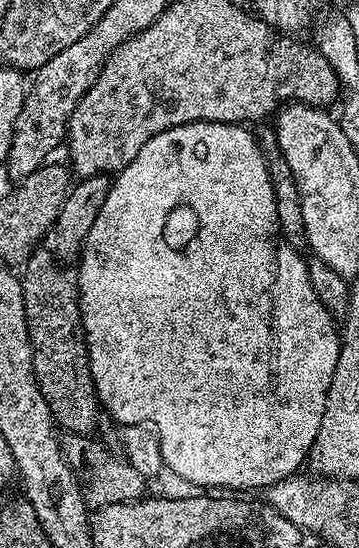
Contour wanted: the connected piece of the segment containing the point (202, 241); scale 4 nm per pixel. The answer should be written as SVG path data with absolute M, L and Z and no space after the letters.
M193 122L192 124L180 124L152 136L140 152L136 152L136 160L128 164L113 179L108 200L104 200L104 208L100 208L100 216L96 216L96 224L92 224L88 236L82 245L82 252L76 262L76 273L78 275L78 303L82 313L82 327L86 333L86 347L88 348L88 360L90 361L90 371L94 381L94 390L98 394L98 401L101 409L106 410L122 426L140 424L149 426L158 431L160 440L160 452L164 452L164 467L171 470L178 478L183 478L186 482L191 482L194 486L219 486L222 492L246 492L242 490L265 491L272 484L299 473L303 469L304 463L310 457L310 450L316 440L316 432L320 428L320 420L324 416L324 404L326 403L326 393L332 384L332 372L336 372L336 360L340 349L340 330L336 325L336 319L320 304L312 284L308 280L306 271L307 263L302 262L302 258L297 249L294 249L286 242L286 238L281 234L281 226L277 220L276 200L273 198L272 180L270 179L270 169L266 167L266 158L262 155L262 148L258 145L258 139L253 133L250 134L245 125L236 122Z

